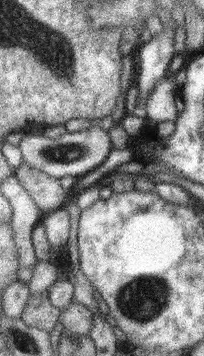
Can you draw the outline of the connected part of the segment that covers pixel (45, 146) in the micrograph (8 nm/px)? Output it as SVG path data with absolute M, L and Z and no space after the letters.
M98 125L71 133L66 132L59 138L48 138L47 136L43 136L43 134L24 133L18 146L22 151L22 158L25 162L31 167L43 171L45 175L55 177L57 180L67 175L77 177L78 179L84 177L99 167L114 148L109 138L109 132Z

